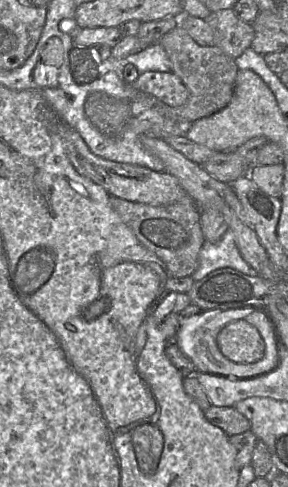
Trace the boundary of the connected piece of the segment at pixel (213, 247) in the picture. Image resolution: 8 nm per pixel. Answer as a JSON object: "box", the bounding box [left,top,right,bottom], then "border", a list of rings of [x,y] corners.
{"box":[191,228,257,282],"border":[[[229,228],[218,242],[205,240],[199,252],[197,269],[191,277],[196,282],[211,272],[226,267],[247,275],[257,275],[256,271],[241,256],[233,233]]]}

